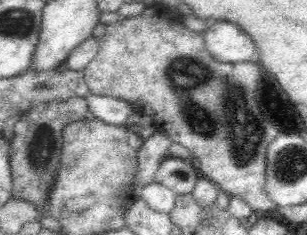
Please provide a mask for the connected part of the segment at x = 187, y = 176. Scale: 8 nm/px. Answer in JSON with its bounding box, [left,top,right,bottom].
[153,157,202,195]

